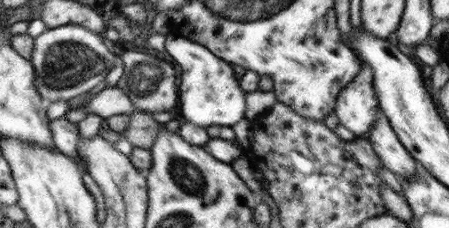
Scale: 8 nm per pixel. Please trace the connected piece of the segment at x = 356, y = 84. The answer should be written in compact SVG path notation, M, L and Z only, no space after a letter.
M358 56L361 71L347 84L336 101L334 112L339 124L345 126L357 137L365 137L377 118L379 102L374 91L373 72L370 65Z

